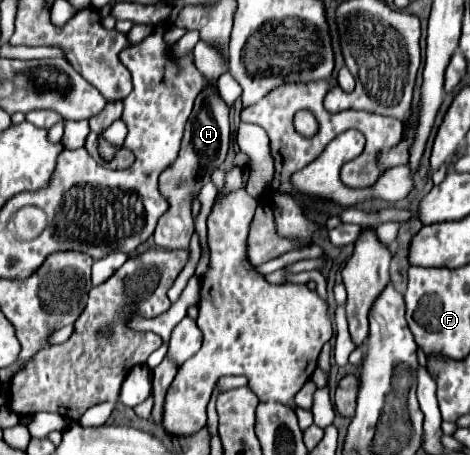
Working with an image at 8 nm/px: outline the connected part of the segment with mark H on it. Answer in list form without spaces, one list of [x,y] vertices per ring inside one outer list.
[[[211,88],[207,92],[201,92],[195,100],[195,108],[185,124],[183,140],[179,156],[173,164],[169,164],[161,176],[159,176],[159,190],[169,202],[167,212],[159,218],[157,230],[155,230],[155,244],[169,248],[169,250],[181,250],[189,248],[189,238],[193,234],[193,200],[197,198],[199,190],[211,182],[211,174],[221,168],[225,156],[229,150],[229,108],[221,98],[213,94]]]

